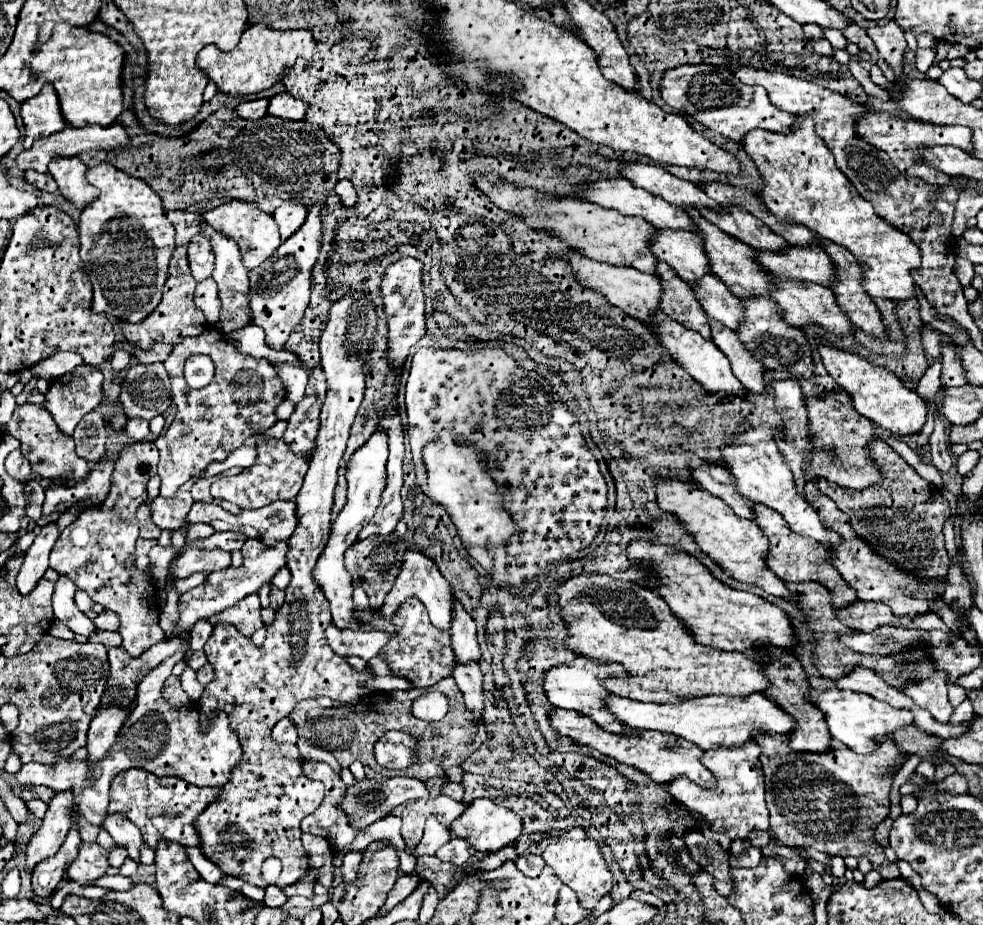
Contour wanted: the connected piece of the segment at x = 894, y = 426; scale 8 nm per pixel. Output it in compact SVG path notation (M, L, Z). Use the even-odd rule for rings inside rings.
M817 341L817 343L819 343L819 353L821 353L827 373L837 381L837 385L843 391L847 391L847 395L851 395L853 407L859 411L859 415L871 419L873 423L877 423L879 427L883 427L885 431L889 431L893 435L919 433L919 429L927 421L929 407L915 391L909 391L891 371L887 371L851 351L837 349L823 341Z

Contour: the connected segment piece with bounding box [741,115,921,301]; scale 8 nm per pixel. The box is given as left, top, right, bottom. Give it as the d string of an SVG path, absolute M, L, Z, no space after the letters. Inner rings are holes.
M797 115L795 123L791 125L789 135L765 131L765 129L753 129L753 131L749 131L749 135L745 135L741 139L741 145L747 151L747 155L753 159L753 163L755 163L761 179L763 179L761 199L775 217L779 217L781 221L805 225L811 231L819 233L821 237L849 249L863 269L863 273L861 273L863 289L871 297L885 297L885 299L891 299L891 301L915 297L911 269L921 265L921 253L919 253L917 245L903 231L897 231L887 221L883 221L879 215L875 215L871 203L867 203L855 191L855 187L845 179L845 175L837 169L831 151L827 149L823 139L819 139L819 135L815 135L811 119Z

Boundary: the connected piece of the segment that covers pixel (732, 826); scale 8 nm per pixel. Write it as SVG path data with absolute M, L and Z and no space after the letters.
M755 741L745 743L737 749L709 749L703 753L701 763L715 775L717 787L705 789L691 783L687 777L675 777L669 783L669 793L681 805L699 811L711 825L713 831L727 833L731 839L747 835L755 829L767 831L769 829L769 811L765 805L765 785L763 785L763 771L759 767L759 745Z

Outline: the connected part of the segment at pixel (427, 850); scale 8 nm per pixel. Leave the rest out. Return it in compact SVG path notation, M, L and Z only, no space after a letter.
M431 817L425 827L425 835L423 835L421 843L417 845L417 857L435 855L435 851L439 847L443 847L449 839L451 839L451 833L435 817Z

